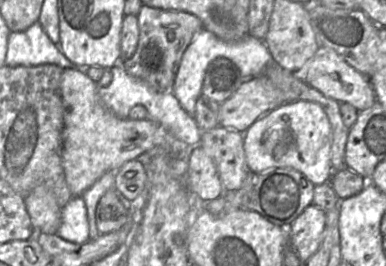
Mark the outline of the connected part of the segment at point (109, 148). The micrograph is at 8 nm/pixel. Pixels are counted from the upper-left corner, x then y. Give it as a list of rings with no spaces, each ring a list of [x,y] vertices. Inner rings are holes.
[[[65,68],[60,77],[60,92],[63,103],[63,129],[61,161],[65,179],[72,196],[82,196],[101,176],[110,170],[119,170],[127,161],[136,159],[140,154],[153,149],[160,142],[162,129],[150,118],[134,120],[115,115],[101,101],[97,82],[86,72]]]

